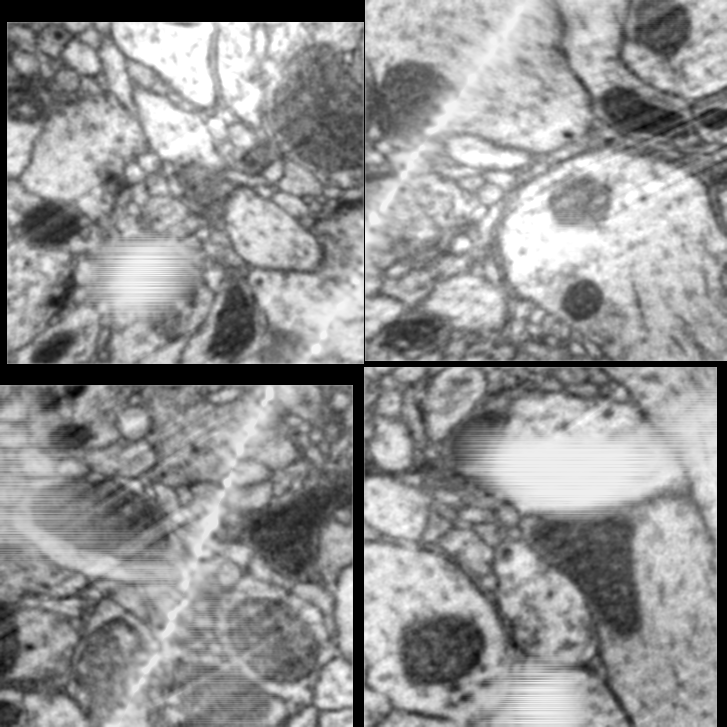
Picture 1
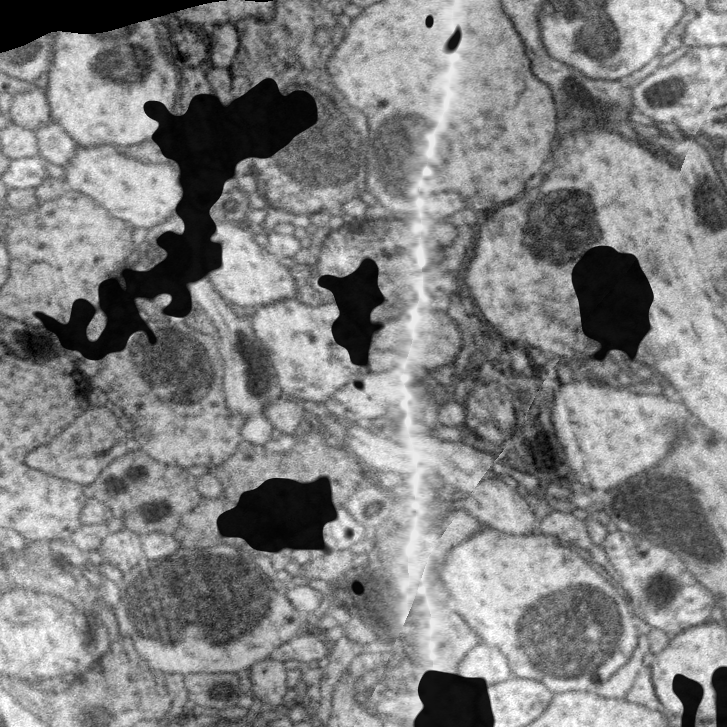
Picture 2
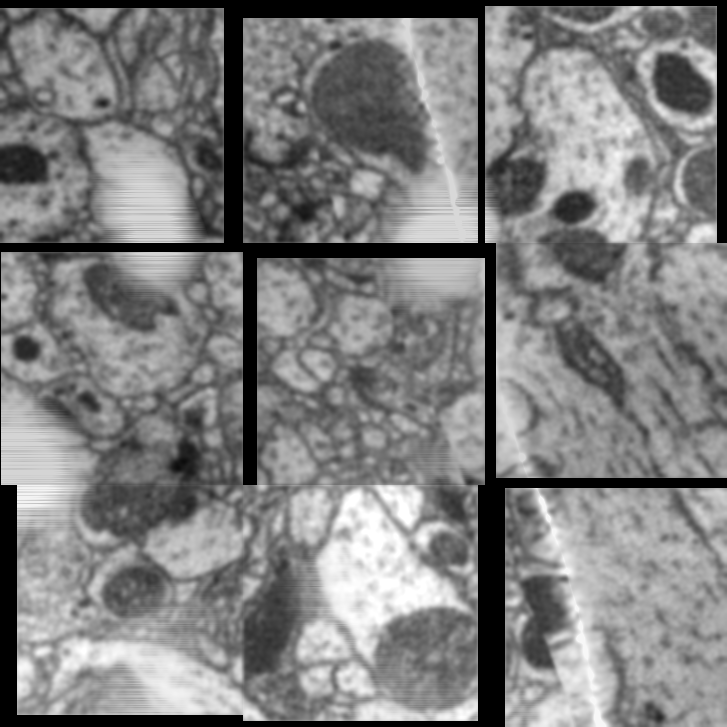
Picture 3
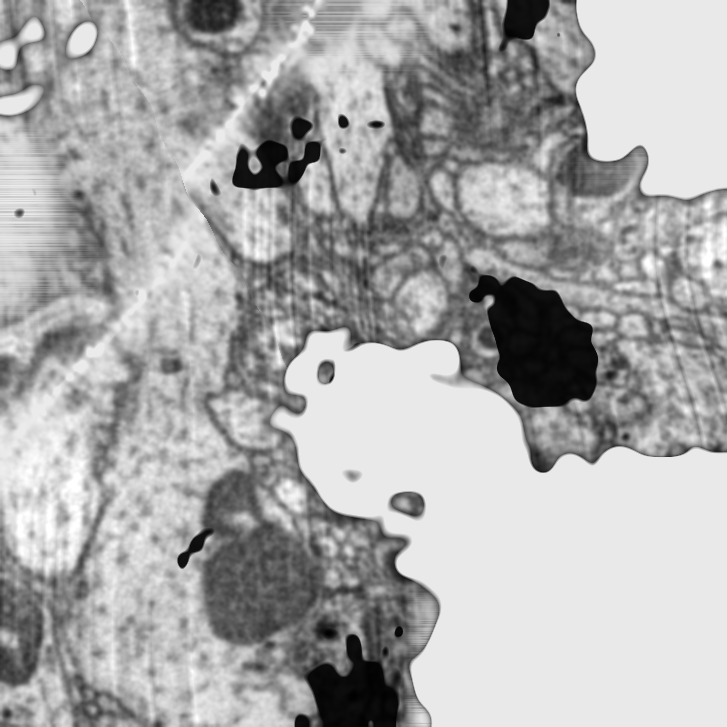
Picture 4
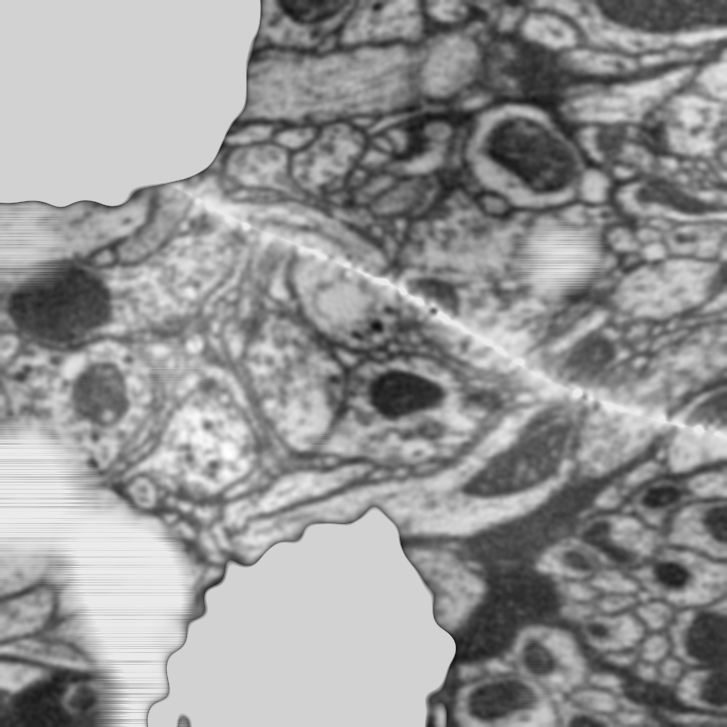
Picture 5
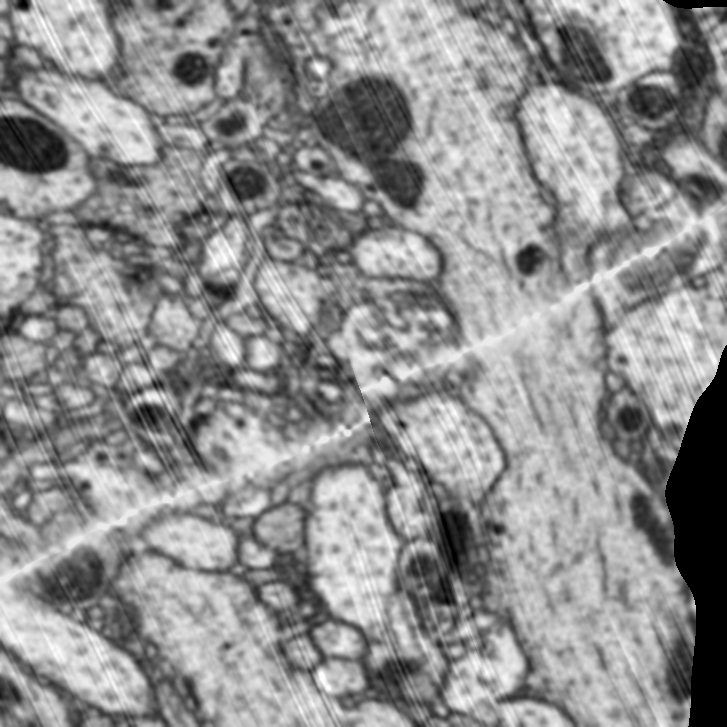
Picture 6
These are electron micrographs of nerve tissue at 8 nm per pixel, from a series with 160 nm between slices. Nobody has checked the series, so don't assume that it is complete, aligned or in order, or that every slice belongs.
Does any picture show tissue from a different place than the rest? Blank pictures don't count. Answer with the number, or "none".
5

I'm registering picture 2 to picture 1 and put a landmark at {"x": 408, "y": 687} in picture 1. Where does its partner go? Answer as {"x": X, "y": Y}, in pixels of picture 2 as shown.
{"x": 546, "y": 675}

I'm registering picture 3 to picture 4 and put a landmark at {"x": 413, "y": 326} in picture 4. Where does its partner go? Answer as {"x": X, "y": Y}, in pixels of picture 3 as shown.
{"x": 289, "y": 413}

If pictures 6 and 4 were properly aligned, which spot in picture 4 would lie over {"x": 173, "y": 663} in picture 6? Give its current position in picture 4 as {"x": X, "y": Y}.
{"x": 509, "y": 60}

